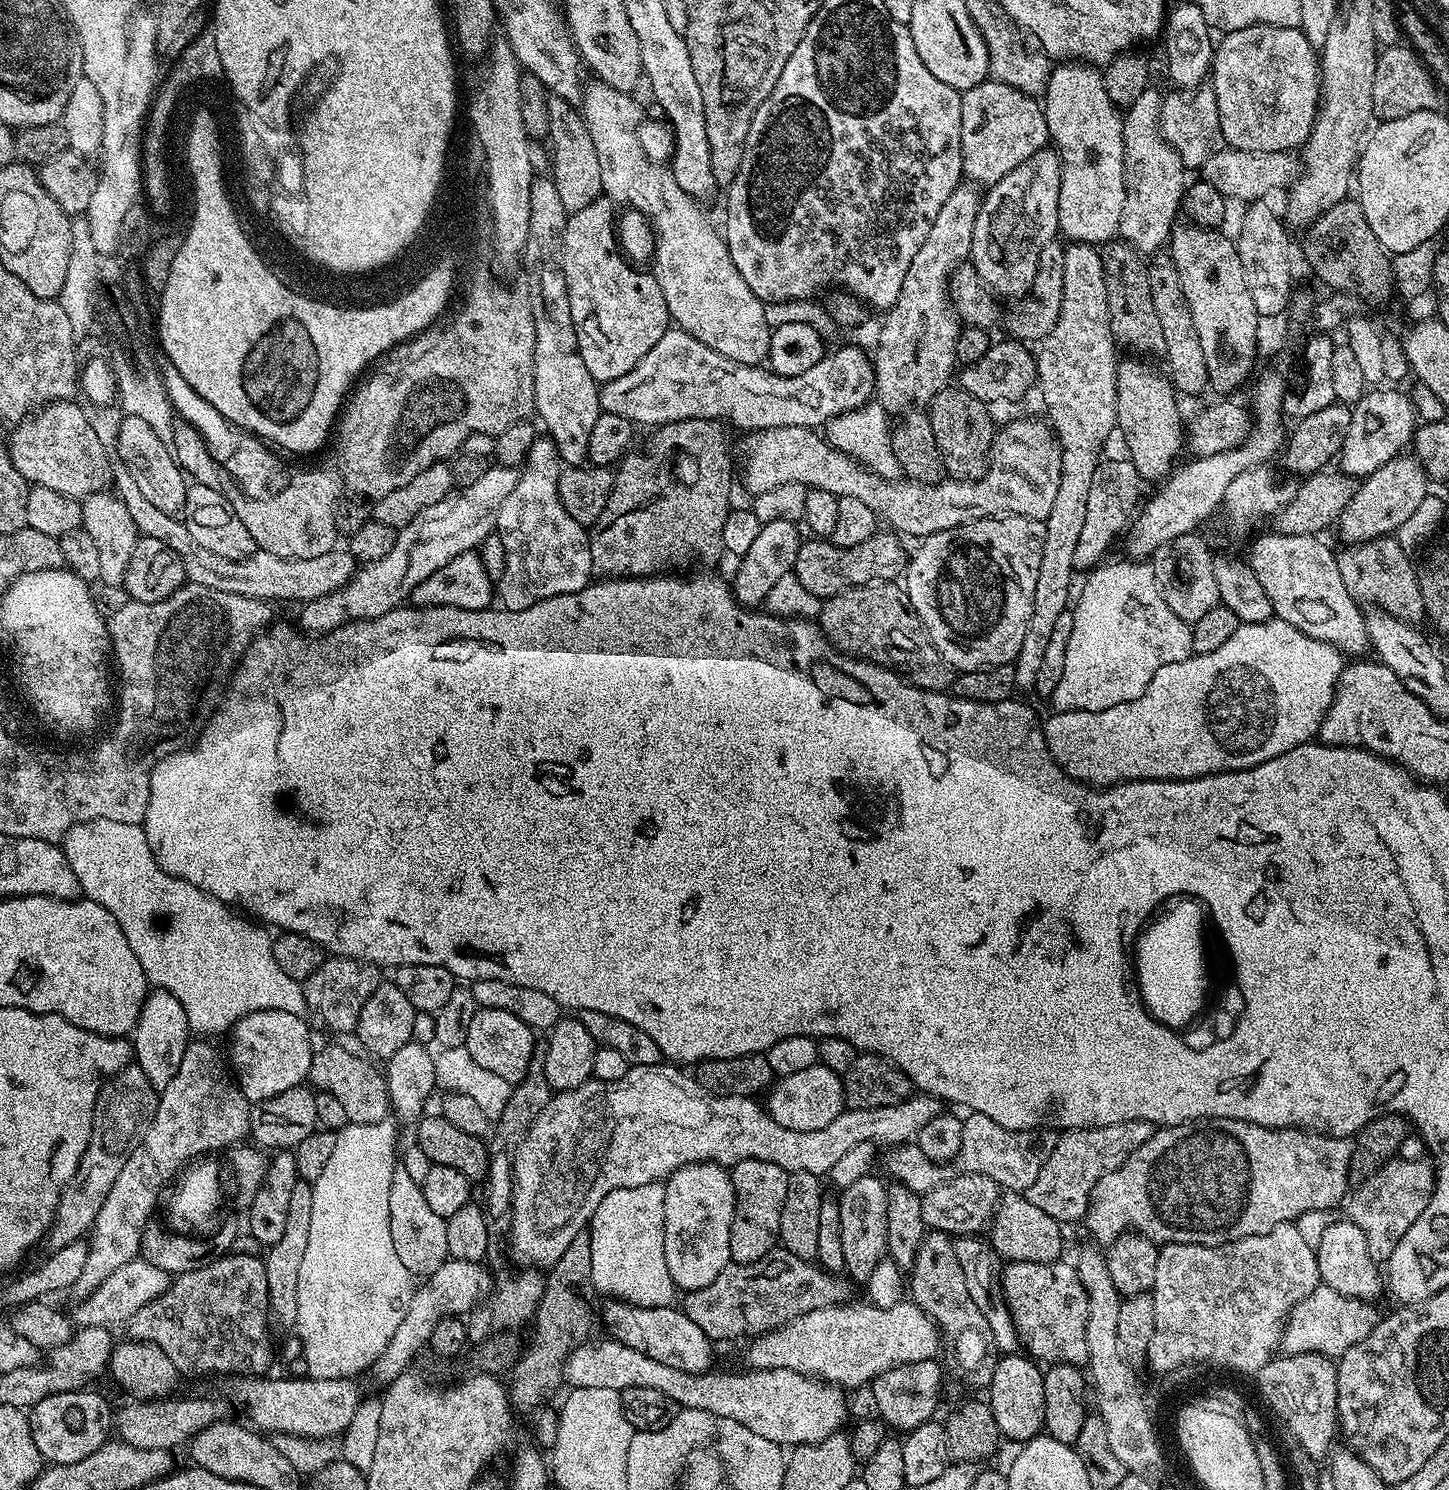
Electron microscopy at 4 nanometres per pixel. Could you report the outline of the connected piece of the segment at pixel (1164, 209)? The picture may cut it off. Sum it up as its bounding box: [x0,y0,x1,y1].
[1119,87,1186,254]

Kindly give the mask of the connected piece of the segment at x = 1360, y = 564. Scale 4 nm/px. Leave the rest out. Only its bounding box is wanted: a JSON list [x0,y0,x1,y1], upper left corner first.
[1336,535,1426,624]

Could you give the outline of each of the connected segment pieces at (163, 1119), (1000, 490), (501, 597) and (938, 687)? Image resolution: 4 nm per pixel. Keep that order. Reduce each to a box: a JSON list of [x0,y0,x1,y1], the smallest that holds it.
[[74,1039,250,1297],[744,419,1062,538],[494,438,593,612],[818,580,953,693]]

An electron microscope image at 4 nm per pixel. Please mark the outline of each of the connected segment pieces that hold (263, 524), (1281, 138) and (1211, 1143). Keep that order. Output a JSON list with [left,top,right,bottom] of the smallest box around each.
[[222,467,344,558],[1210,24,1322,152],[1082,1120,1350,1246]]

